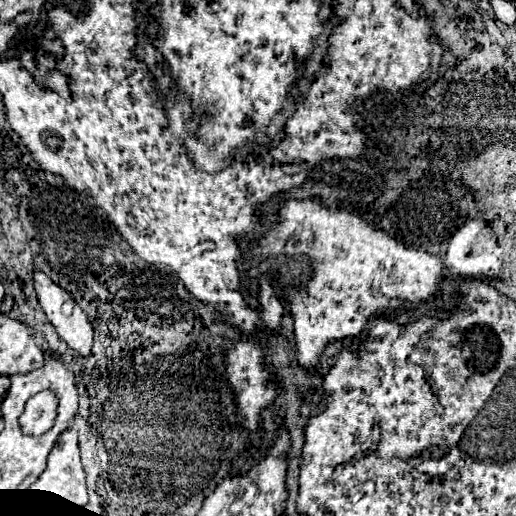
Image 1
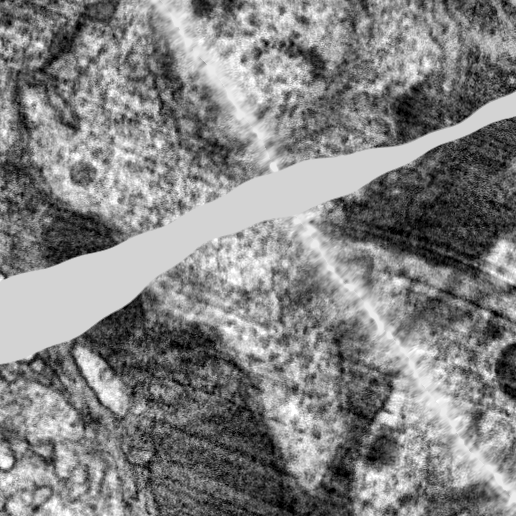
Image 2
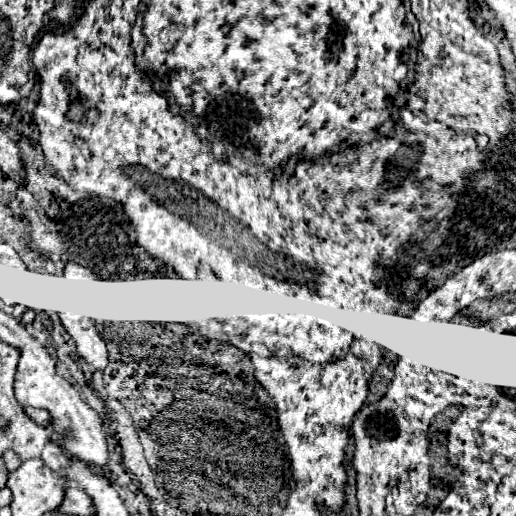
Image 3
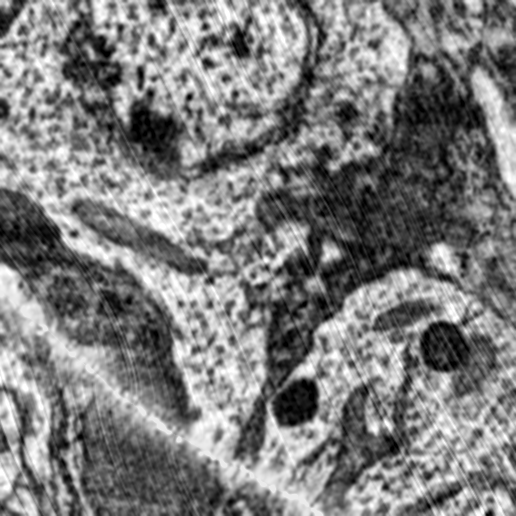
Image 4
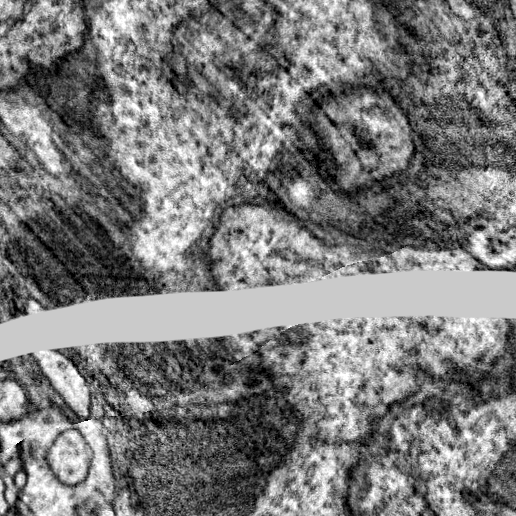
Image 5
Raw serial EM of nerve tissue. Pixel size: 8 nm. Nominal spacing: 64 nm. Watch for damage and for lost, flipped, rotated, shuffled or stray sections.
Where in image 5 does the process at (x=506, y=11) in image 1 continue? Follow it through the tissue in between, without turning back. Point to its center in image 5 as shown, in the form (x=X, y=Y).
(x=457, y=4)

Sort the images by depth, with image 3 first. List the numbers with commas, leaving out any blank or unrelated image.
3, 4, 2, 1, 5

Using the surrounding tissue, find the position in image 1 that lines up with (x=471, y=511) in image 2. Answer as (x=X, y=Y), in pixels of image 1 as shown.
(x=420, y=471)

